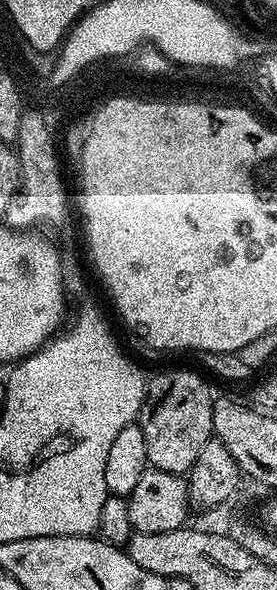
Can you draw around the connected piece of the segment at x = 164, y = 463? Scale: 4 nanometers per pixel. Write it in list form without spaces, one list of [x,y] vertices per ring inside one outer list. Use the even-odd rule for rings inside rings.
[[[164,370],[153,382],[151,379],[147,383],[144,409],[140,411],[138,425],[151,469],[187,475],[194,460],[198,460],[198,452],[202,452],[213,438],[214,393],[203,378],[205,375],[200,374],[192,370]]]

